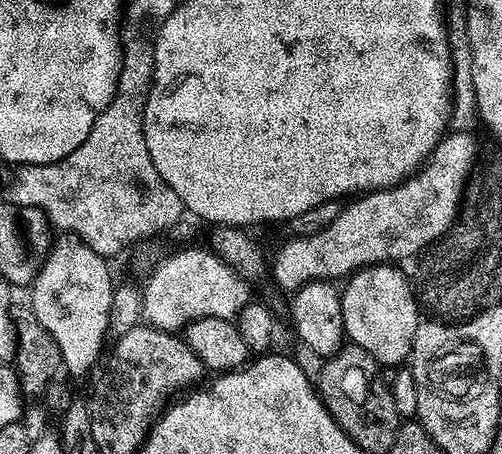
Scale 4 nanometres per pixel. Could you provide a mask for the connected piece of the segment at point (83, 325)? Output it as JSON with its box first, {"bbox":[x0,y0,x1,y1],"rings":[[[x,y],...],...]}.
{"bbox":[30,235,115,376],"rings":[[[61,235],[51,245],[38,274],[31,283],[30,309],[36,313],[37,322],[56,340],[60,348],[63,369],[74,376],[84,375],[98,358],[98,354],[107,337],[110,326],[111,304],[114,299],[115,285],[108,268],[107,259],[93,252],[86,244],[74,235]]]}

